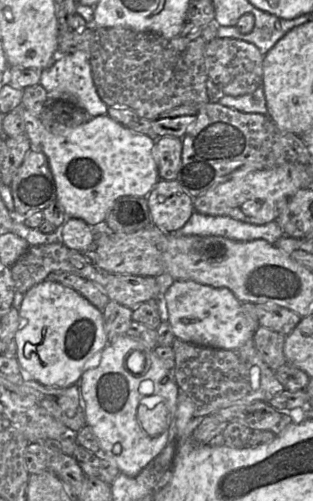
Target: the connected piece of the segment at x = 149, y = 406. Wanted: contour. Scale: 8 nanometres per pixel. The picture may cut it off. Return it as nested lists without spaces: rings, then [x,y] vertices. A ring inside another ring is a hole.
[[[158,395],[145,396],[140,401],[137,418],[143,430],[157,437],[168,429],[169,411],[163,398]]]

